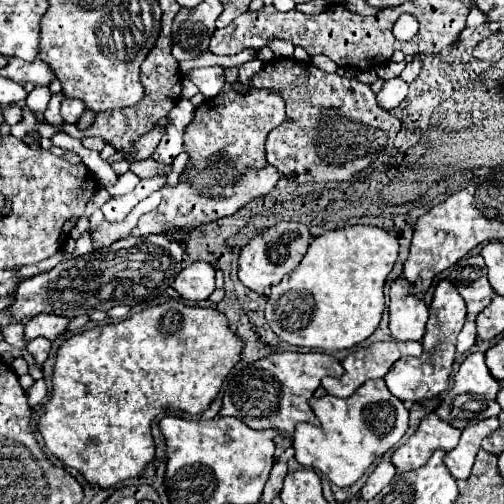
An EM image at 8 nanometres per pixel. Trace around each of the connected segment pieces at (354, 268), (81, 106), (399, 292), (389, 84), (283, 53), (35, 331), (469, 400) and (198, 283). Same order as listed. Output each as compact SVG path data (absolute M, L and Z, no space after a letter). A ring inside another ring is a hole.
M345 226L313 238L301 264L271 288L265 306L271 330L289 344L321 350L343 350L363 342L381 322L383 286L397 254L397 238L377 226Z
M65 98L61 104L61 116L65 122L71 122L71 124L75 124L85 110L87 110L85 102L81 102L77 98Z
M397 278L389 292L389 330L393 340L421 340L425 334L425 324L429 318L429 308L421 298L409 292L411 284L407 278Z
M393 78L393 80L387 80L383 84L383 88L379 90L377 94L377 104L383 108L383 110L391 110L395 106L399 106L405 96L407 96L407 82L403 82L401 78Z
M269 40L269 48L277 58L293 58L293 44L289 40Z
M39 314L39 316L33 316L29 320L29 324L25 324L25 338L43 336L43 338L55 342L59 338L59 334L65 332L67 324L69 324L69 318L55 316L55 314Z
M473 352L469 354L463 362L461 362L461 368L455 376L455 384L453 388L449 388L447 396L443 398L443 402L437 406L437 416L451 424L453 428L459 428L463 430L465 426L469 424L477 424L485 418L493 418L499 414L501 406L495 402L495 396L499 392L499 382L491 376L491 372L487 370L487 364L485 364L485 356L483 352ZM459 396L467 396L467 398L459 398Z
M209 262L187 264L173 282L173 288L191 302L201 302L215 290L215 268Z

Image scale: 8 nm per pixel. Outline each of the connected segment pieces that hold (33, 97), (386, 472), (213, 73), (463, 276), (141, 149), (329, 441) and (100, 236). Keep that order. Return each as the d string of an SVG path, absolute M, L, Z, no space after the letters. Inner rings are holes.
M45 86L45 88L35 88L33 92L27 94L27 106L29 106L33 112L45 112L49 98L51 98L49 86Z
M383 460L383 462L379 462L377 464L377 468L369 474L369 478L367 478L367 482L365 482L365 486L361 488L361 498L367 502L367 500L371 500L371 498L375 498L389 482L391 482L391 478L395 476L395 466L391 464L391 462L387 462L387 460Z
M221 66L195 68L195 70L191 70L189 78L205 98L217 96L225 86L225 70Z
M479 254L459 260L453 266L449 280L455 284L455 288L463 296L469 314L479 314L485 306L489 306L489 302L495 296L487 280L485 262Z
M155 126L151 132L147 132L145 136L141 136L141 138L133 144L133 150L131 150L127 156L137 156L139 160L149 158L149 156L155 152L157 144L161 142L161 136L163 136L163 134L165 134L165 128L163 128L163 126Z
M383 380L365 382L349 398L327 394L323 398L311 398L309 404L321 424L299 424L295 428L295 458L305 468L325 474L339 488L355 484L377 458L403 438L409 424L409 410L387 390Z
M131 214L125 218L125 222L121 224L109 224L109 222L103 222L101 228L93 230L91 232L91 238L93 238L93 244L95 248L103 248L103 246L111 246L115 240L121 240L125 236L129 236L131 228L137 226L137 220L131 218Z

